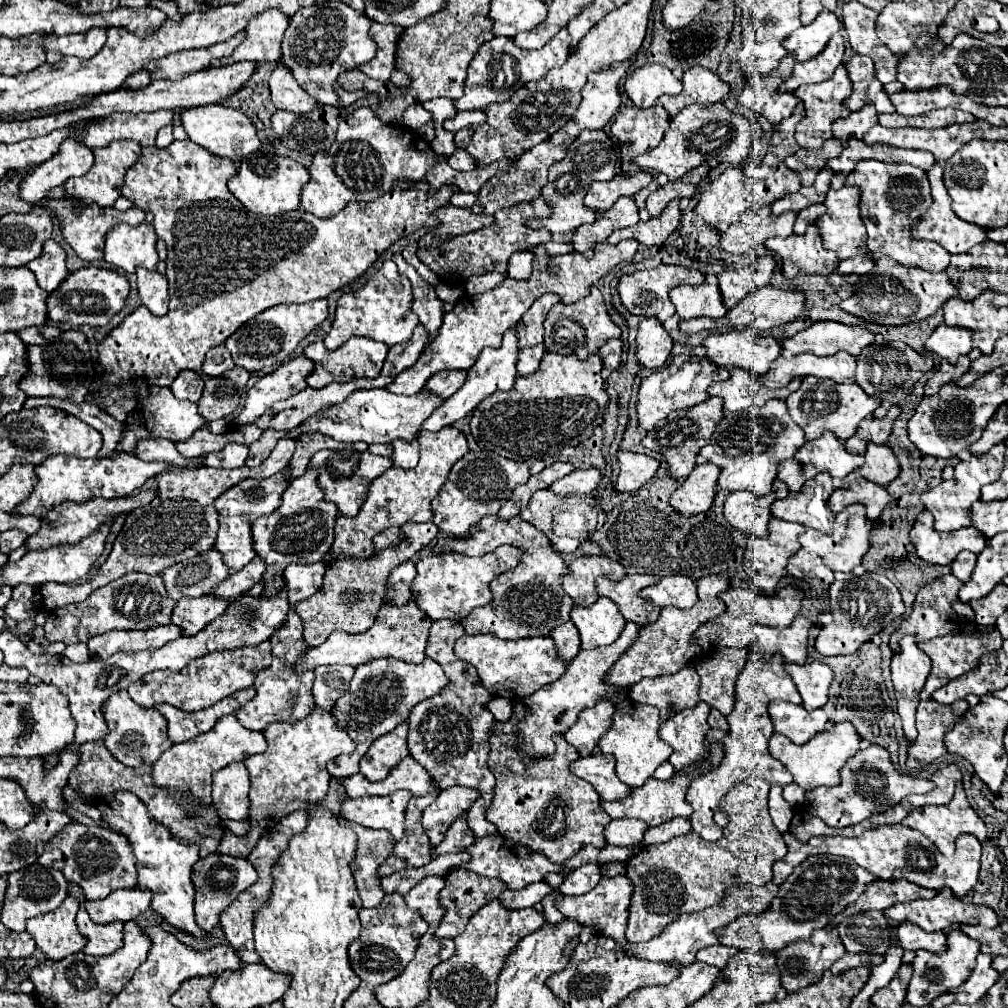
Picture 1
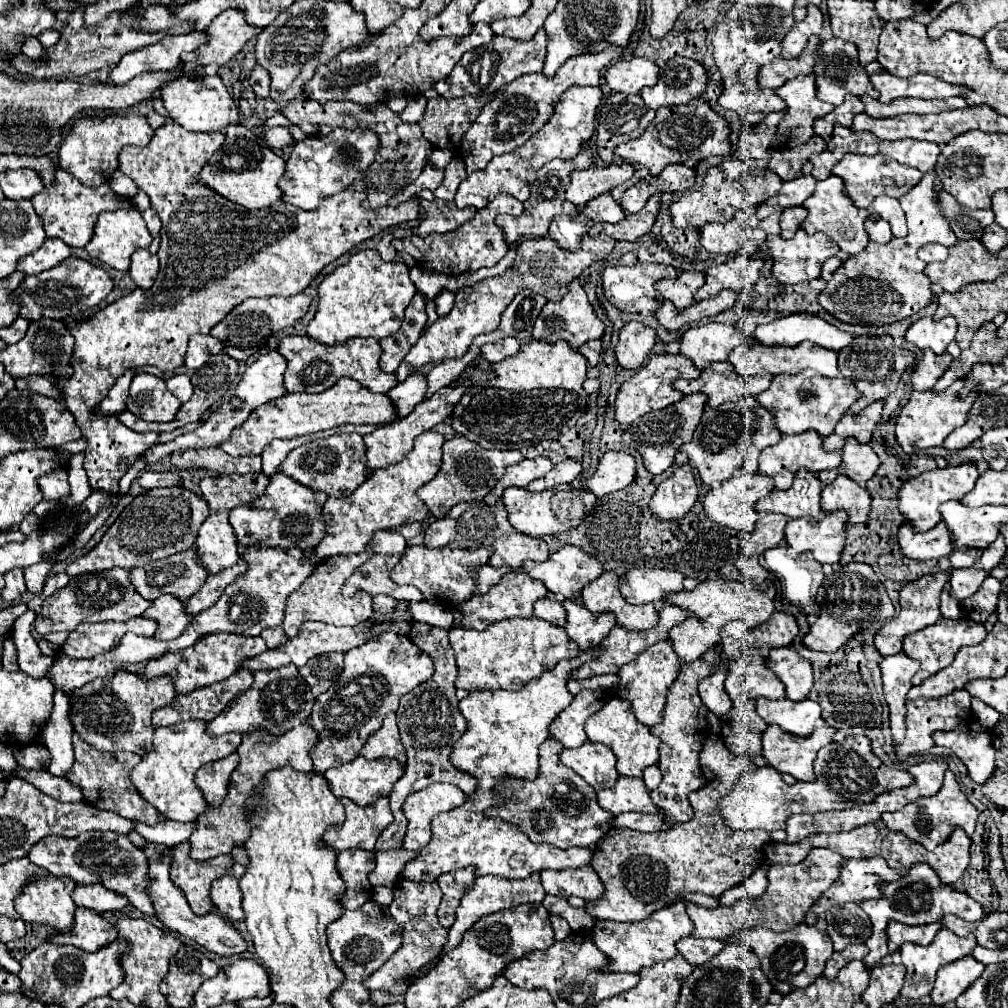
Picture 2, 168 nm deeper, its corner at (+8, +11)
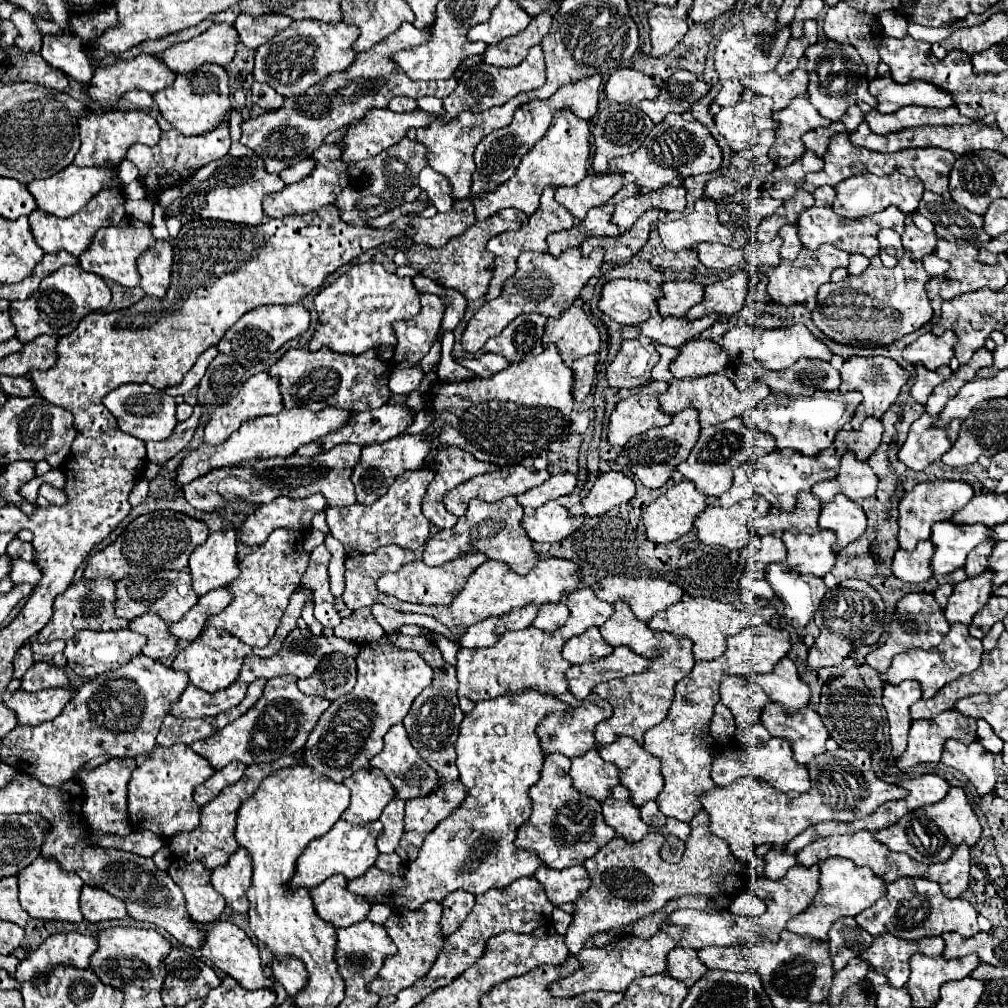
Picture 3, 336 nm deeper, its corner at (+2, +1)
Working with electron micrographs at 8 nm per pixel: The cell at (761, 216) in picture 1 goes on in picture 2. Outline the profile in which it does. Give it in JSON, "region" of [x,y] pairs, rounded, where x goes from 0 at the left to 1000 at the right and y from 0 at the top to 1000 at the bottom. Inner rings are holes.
{"region":[[[736,206],[722,220],[700,222],[694,228],[694,242],[708,252],[748,252],[758,236],[770,230],[772,214],[774,212],[754,218],[748,208]]]}

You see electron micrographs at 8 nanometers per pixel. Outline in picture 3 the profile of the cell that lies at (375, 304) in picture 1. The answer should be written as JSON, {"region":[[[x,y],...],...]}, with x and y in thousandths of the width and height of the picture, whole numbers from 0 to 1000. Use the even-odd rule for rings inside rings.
{"region":[[[363,260],[349,264],[343,272],[339,272],[331,282],[319,286],[313,296],[312,304],[315,310],[313,329],[306,347],[315,347],[325,343],[337,351],[359,351],[365,345],[377,341],[393,341],[393,331],[389,329],[391,317],[409,315],[417,310],[415,302],[417,290],[411,286],[409,276],[393,274],[383,270],[377,260]]]}

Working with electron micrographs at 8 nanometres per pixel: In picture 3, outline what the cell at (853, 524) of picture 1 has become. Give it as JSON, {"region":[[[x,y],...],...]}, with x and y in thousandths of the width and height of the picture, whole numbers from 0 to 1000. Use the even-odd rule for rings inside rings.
{"region":[[[813,526],[808,532],[778,528],[776,538],[780,540],[780,546],[782,546],[782,554],[780,554],[782,563],[798,562],[808,571],[817,571],[819,567],[825,565],[829,558],[829,550],[825,548],[827,532],[821,526]]]}

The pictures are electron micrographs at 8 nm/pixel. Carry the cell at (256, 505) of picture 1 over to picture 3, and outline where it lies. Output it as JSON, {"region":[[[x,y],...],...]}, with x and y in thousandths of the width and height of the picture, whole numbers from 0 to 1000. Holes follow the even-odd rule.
{"region":[[[222,524],[206,532],[188,552],[190,583],[196,591],[228,579],[236,571],[234,556],[234,526]]]}

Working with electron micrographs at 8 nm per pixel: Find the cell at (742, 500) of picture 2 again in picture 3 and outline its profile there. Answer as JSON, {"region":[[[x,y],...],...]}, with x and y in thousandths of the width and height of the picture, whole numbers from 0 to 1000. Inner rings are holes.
{"region":[[[754,492],[736,496],[724,504],[702,502],[688,516],[690,532],[696,540],[734,546],[742,540],[744,518],[762,510],[762,506],[762,498]]]}

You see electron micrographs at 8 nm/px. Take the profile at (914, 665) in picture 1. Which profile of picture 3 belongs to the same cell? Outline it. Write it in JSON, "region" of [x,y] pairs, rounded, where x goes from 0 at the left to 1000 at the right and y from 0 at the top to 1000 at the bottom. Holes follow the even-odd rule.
{"region":[[[909,677],[877,681],[877,702],[881,706],[883,736],[885,736],[887,750],[893,750],[899,744],[901,724],[905,720],[903,700],[909,694],[913,694],[913,679],[909,679]]]}

